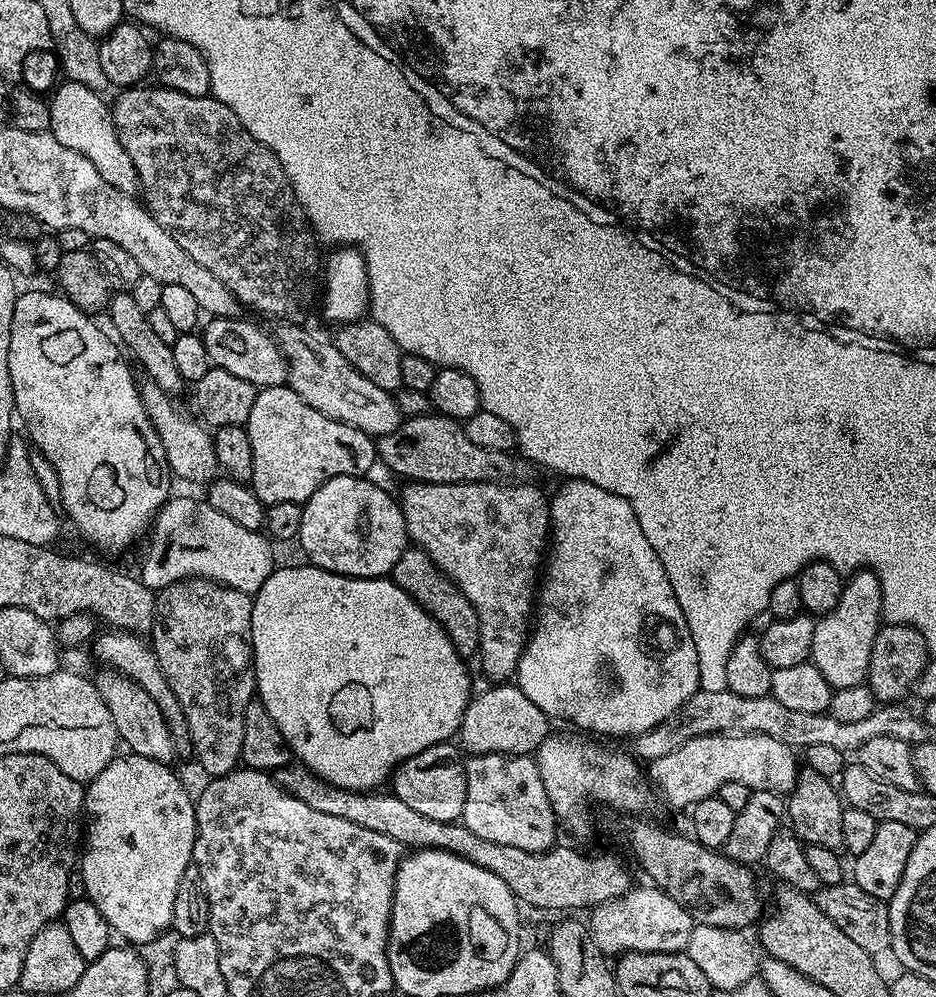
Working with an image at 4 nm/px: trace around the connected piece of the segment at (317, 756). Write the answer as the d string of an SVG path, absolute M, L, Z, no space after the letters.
M307 566L308 568L282 568L277 567L272 576L266 578L266 582L254 595L252 601L252 655L256 665L256 691L261 704L266 706L266 710L270 714L270 718L274 718L274 722L278 726L278 730L282 730L282 734L286 738L288 747L292 749L292 755L299 763L305 764L310 771L318 774L322 778L326 778L326 782L330 782L334 786L342 786L346 790L358 790L359 792L371 792L379 789L380 784L389 779L392 773L396 771L399 764L406 758L410 758L414 754L418 754L422 750L426 750L435 744L442 744L451 741L453 737L460 731L460 723L462 722L462 714L466 710L470 697L473 695L472 680L468 677L468 668L465 657L457 654L454 646L450 642L450 638L446 634L446 630L442 630L442 626L438 626L438 622L434 622L434 618L426 610L422 610L422 606L412 596L408 596L404 591L393 584L391 579L377 578L375 580L359 580L357 576L339 576L333 572L327 572L315 566Z

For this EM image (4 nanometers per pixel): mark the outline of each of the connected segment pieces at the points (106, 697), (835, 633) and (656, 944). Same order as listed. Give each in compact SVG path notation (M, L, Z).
M100 670L94 676L94 683L102 702L106 702L106 710L110 710L110 718L114 718L116 735L122 741L129 753L133 756L150 758L151 760L171 761L174 745L172 735L166 726L166 718L162 718L162 710L154 703L154 698L142 690L130 678L126 678L121 672L115 670Z
M857 570L847 577L838 606L816 620L810 662L833 690L858 686L867 681L870 654L874 650L874 638L880 629L883 611L878 578L870 570Z
M655 886L648 888L629 887L618 898L614 898L605 904L598 904L591 909L592 920L587 921L589 932L592 934L592 941L598 946L598 950L609 958L619 957L626 952L682 952L685 951L690 942L690 930L694 921L690 913L678 906L674 898L667 896L662 889Z

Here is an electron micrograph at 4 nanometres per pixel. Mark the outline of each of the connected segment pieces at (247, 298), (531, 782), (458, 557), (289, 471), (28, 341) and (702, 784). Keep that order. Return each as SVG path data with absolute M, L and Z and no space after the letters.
M133 86L123 89L117 95L120 97L117 98L116 104L114 100L111 105L112 121L116 127L116 133L126 150L126 154L130 154L130 162L134 162L138 188L141 193L144 191L142 200L148 211L152 213L158 226L162 226L162 230L169 232L174 238L174 242L178 242L178 246L182 246L182 250L186 250L186 254L190 254L190 258L194 258L194 262L198 262L198 266L210 270L210 274L214 274L214 278L221 280L226 286L226 290L230 290L230 294L234 294L234 298L245 309L253 308L254 311L261 312L264 316L273 316L276 322L300 324L303 321L303 316L308 312L308 307L312 304L312 295L315 292L317 295L318 292L318 265L321 263L322 256L316 253L318 237L313 232L304 213L304 207L298 202L278 158L265 144L258 142L254 138L254 134L250 134L250 130L246 130L246 126L242 126L238 114L234 114L234 110L230 110L230 106L226 106L215 96L211 94L187 96L163 86L148 87Z
M469 755L464 761L464 769L466 770L466 806L462 822L470 830L474 830L478 838L486 838L502 846L518 846L518 850L527 852L546 852L557 843L556 811L553 810L550 798L546 794L546 786L542 786L542 774L538 774L538 766L532 756Z
M419 482L409 483L409 488L404 492L402 507L404 509L404 521L408 527L409 541L415 547L420 548L433 560L433 562L444 571L448 577L455 582L458 590L470 598L470 606L478 612L478 626L480 627L480 650L478 661L480 668L489 676L489 681L504 682L515 673L516 663L524 653L525 643L530 635L530 621L534 616L534 597L538 592L538 573L542 568L542 561L546 556L546 549L550 544L550 500L540 488L535 488L532 482L501 482L491 484L490 482L462 482L461 484L421 484Z
M279 384L273 388L259 389L246 427L252 455L250 487L265 506L274 502L294 502L303 505L314 494L314 490L318 490L318 486L322 486L330 478L367 477L368 471L378 464L376 440L373 437L362 430L354 430L354 426L346 426L334 418L326 418L326 414L314 410L314 406L302 402L302 398L298 398L298 394L290 386Z
M24 291L17 295L14 318L10 322L10 354L8 355L10 382L16 399L16 412L19 419L21 416L24 419L25 426L28 427L26 436L34 445L35 451L37 453L40 451L48 459L49 466L56 471L56 480L60 483L60 500L64 503L65 514L76 523L77 530L94 547L101 548L104 552L120 552L123 548L130 547L140 535L142 537L145 535L146 529L155 519L156 513L167 503L170 493L173 491L171 488L172 484L174 485L174 477L168 471L168 463L166 462L166 454L162 450L162 442L146 414L143 402L140 400L138 380L132 377L132 372L128 369L129 361L127 359L124 361L120 357L121 349L118 347L117 341L107 331L104 333L92 321L95 319L89 313L83 312L78 306L71 304L69 300L64 299L63 295L55 295L51 296L48 292Z
M715 732L709 736L690 738L666 758L651 761L646 776L672 808L691 809L692 805L717 795L726 782L742 782L757 792L791 793L798 779L798 756L788 745L766 734L733 736Z

